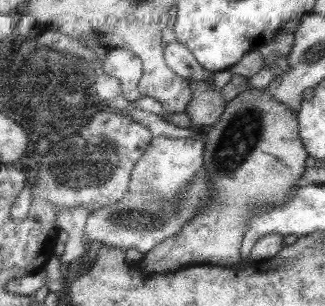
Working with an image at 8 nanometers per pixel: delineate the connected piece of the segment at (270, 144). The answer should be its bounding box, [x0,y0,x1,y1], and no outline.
[139,86,307,275]

